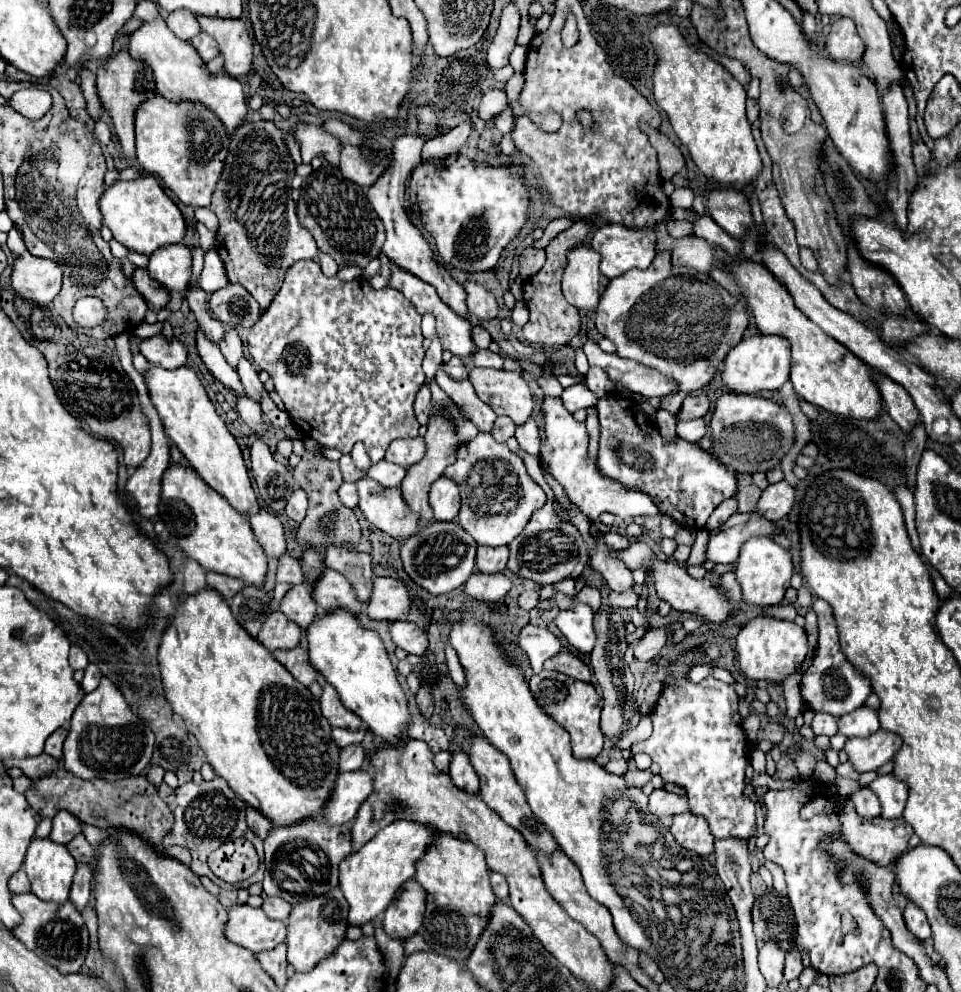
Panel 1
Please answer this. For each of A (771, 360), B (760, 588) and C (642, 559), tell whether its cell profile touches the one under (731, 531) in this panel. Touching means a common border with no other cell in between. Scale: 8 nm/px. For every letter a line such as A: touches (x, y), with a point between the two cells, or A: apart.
A: apart
B: touches (746, 541)
C: apart

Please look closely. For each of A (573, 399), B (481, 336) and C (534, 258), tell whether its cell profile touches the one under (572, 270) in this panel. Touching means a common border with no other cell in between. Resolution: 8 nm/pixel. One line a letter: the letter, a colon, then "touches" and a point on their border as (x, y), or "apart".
A: apart
B: apart
C: apart

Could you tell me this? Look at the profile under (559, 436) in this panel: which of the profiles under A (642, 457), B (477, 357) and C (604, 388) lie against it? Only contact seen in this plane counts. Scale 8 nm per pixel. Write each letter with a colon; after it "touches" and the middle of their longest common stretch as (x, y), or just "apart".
A: touches (631, 488)
B: apart
C: apart

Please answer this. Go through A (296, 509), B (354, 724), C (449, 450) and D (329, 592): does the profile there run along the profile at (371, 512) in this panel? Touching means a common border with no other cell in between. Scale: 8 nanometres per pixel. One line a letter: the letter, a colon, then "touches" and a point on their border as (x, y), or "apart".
A: apart
B: apart
C: touches (408, 507)
D: apart

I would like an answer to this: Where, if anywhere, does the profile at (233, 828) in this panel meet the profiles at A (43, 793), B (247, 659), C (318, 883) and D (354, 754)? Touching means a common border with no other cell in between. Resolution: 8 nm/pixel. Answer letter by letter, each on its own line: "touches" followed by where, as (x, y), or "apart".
A: touches (170, 811)
B: touches (232, 789)
C: touches (263, 848)
D: apart

